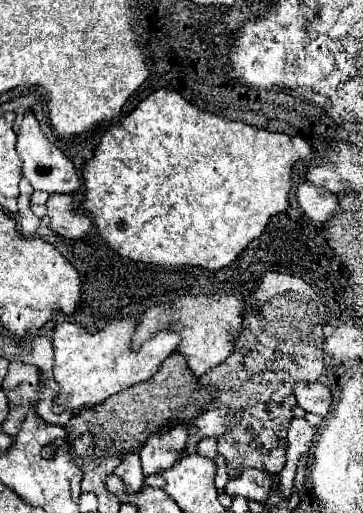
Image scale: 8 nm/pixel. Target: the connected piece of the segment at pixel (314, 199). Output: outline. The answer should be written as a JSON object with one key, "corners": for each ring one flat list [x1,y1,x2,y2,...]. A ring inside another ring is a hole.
{"corners":[[302,181,296,187,296,199,306,217,310,217,316,223,324,223,338,209,336,195,322,187,312,185,310,181]]}

